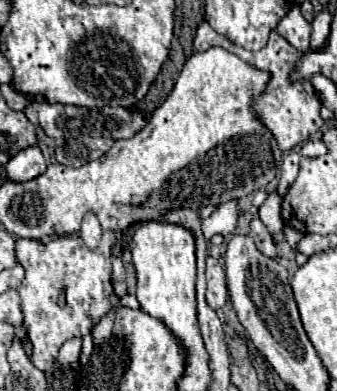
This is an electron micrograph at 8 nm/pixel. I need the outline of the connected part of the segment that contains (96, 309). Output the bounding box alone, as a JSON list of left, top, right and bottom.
[16,230,118,372]

